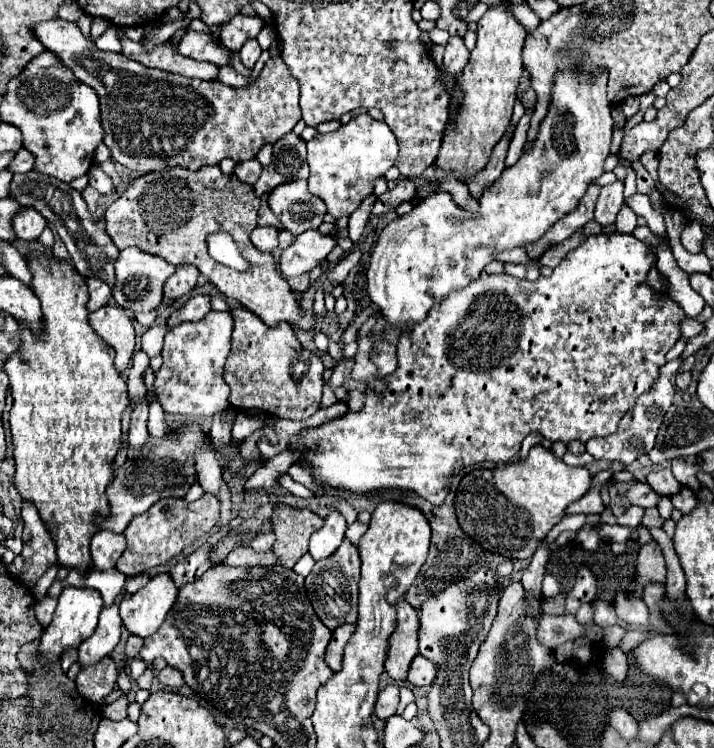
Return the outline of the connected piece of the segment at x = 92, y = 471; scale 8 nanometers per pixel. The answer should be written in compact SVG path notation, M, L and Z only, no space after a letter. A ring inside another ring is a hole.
M31 252L27 264L33 274L31 288L41 300L45 332L43 338L35 338L29 328L21 326L23 348L5 364L13 392L11 438L17 466L15 488L21 500L37 508L41 520L53 534L59 564L69 570L75 568L87 572L93 568L89 540L99 530L97 518L111 516L105 488L113 480L113 462L121 440L121 414L127 408L127 386L121 374L115 372L115 352L111 352L111 348L99 340L91 324L87 324L89 312L85 304L89 302L89 292L85 278L81 278L67 262L39 252Z

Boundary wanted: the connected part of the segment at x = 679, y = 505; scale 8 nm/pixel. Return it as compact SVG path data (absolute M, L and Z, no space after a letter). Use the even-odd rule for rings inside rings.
M683 486L681 492L671 498L671 502L673 502L673 506L675 506L681 514L689 514L689 512L697 506L697 496L695 496L687 486Z

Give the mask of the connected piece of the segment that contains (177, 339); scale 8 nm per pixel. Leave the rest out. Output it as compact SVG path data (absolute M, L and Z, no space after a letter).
M209 312L207 318L199 322L181 322L179 326L171 328L165 336L163 344L163 366L155 374L155 392L157 400L169 414L183 414L183 416L201 416L211 418L217 412L229 406L229 388L223 380L223 364L227 360L231 348L231 312Z

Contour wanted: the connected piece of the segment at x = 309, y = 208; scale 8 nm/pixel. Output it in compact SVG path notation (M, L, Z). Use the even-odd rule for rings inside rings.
M295 180L275 188L275 192L269 194L269 206L291 234L317 230L327 212L323 200L309 192L307 180Z

